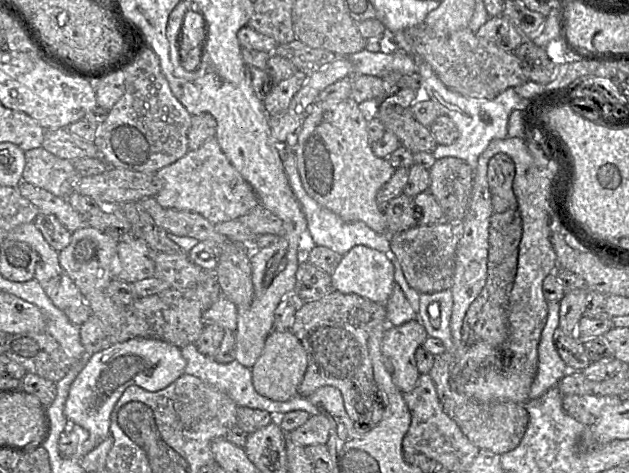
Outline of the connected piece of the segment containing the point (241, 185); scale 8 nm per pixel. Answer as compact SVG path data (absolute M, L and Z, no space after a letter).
M216 138L209 139L197 150L188 151L156 174L163 181L163 188L155 196L160 206L198 213L212 224L237 220L259 205L252 186L230 163Z

